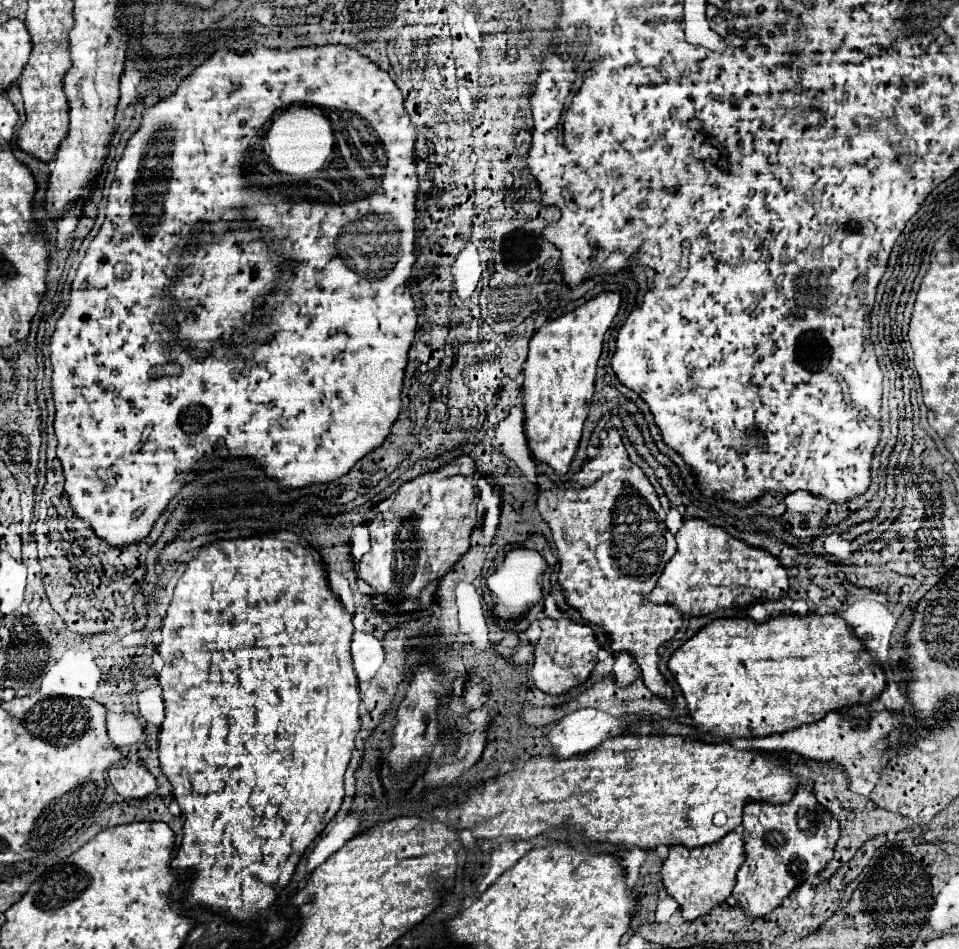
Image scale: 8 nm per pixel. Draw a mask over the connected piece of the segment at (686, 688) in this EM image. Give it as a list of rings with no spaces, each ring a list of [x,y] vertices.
[[[808,612],[806,616],[796,616],[796,614],[780,614],[780,616],[770,616],[764,622],[756,622],[750,618],[718,618],[700,628],[690,640],[686,640],[674,654],[670,656],[668,667],[674,680],[678,682],[682,696],[686,698],[688,704],[688,718],[692,720],[692,728],[696,728],[696,734],[710,734],[716,738],[760,738],[760,736],[770,736],[770,734],[782,734],[786,730],[798,728],[802,724],[816,722],[826,716],[826,712],[844,708],[848,702],[850,704],[866,704],[872,698],[876,698],[886,680],[882,668],[876,664],[876,660],[870,656],[870,652],[864,648],[864,644],[856,638],[856,634],[846,626],[846,622],[838,614],[816,614]]]

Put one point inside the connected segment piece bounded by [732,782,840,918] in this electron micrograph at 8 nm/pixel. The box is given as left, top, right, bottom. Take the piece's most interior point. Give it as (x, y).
(784, 844)

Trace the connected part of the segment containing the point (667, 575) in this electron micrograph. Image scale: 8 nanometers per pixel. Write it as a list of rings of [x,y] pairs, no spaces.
[[[688,518],[682,522],[682,528],[676,532],[676,542],[678,542],[678,550],[670,558],[656,588],[650,594],[650,600],[656,604],[672,604],[688,616],[704,616],[718,608],[728,608],[732,604],[746,606],[758,600],[776,600],[788,592],[788,574],[786,574],[786,568],[778,562],[778,558],[774,558],[764,548],[750,546],[730,536],[720,526],[714,526],[702,518]]]

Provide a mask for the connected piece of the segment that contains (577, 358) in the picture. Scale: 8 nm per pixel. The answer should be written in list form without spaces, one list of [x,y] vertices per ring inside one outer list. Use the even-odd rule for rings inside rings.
[[[600,292],[576,310],[548,320],[530,340],[528,360],[524,362],[524,434],[532,456],[550,464],[558,476],[568,472],[576,454],[594,394],[604,334],[620,304],[620,292]]]

